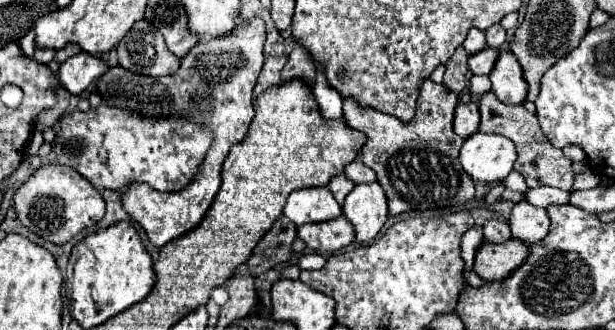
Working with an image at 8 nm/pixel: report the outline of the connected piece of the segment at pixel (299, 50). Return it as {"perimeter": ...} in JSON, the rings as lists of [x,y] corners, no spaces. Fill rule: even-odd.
{"perimeter":[[[295,45],[293,53],[287,59],[287,65],[281,69],[281,81],[285,83],[291,79],[305,81],[311,87],[315,85],[315,65],[301,45]]]}

